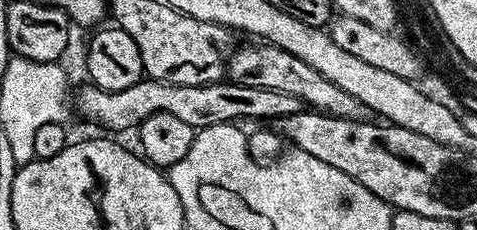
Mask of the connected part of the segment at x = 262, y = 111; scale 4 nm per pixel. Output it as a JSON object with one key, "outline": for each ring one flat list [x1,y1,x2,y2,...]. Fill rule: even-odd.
{"outline":[[144,77,137,84,133,84,124,90,102,90,101,87,94,84,86,84,79,90,79,95,74,95,73,102,79,105,79,110,91,122,96,122,99,126,104,126,104,131,115,132,111,130,131,130,134,131,149,116,157,112,169,112,169,116,178,116,185,120,185,124,195,127,196,131,222,126,224,124,235,124,238,118,266,118,272,120,283,116,289,116,291,113,297,113,301,109,301,103,293,96,285,92,273,92,269,88,249,88,245,84,237,84,230,80,222,82,210,82,209,84,193,84,192,86,178,86,177,84,165,84,152,78]]}

